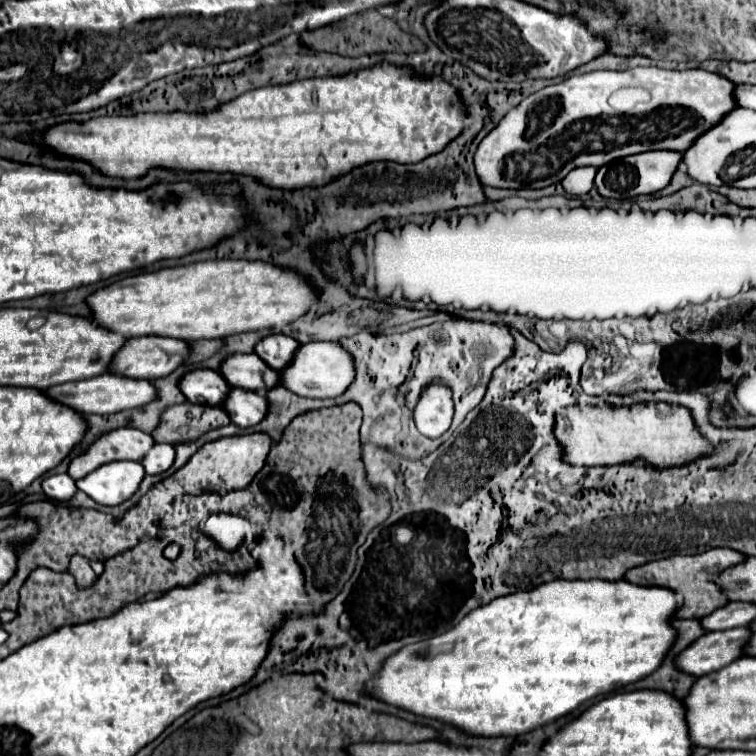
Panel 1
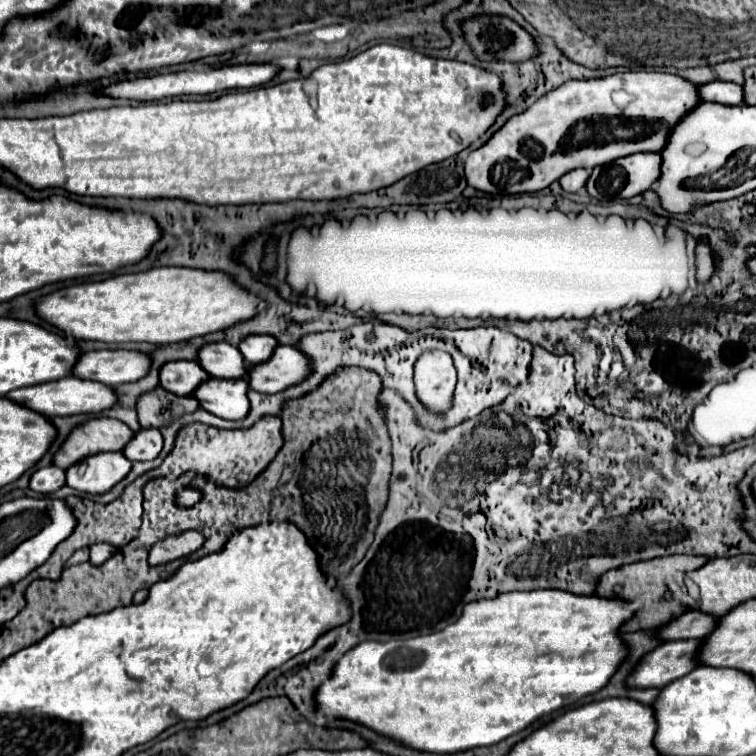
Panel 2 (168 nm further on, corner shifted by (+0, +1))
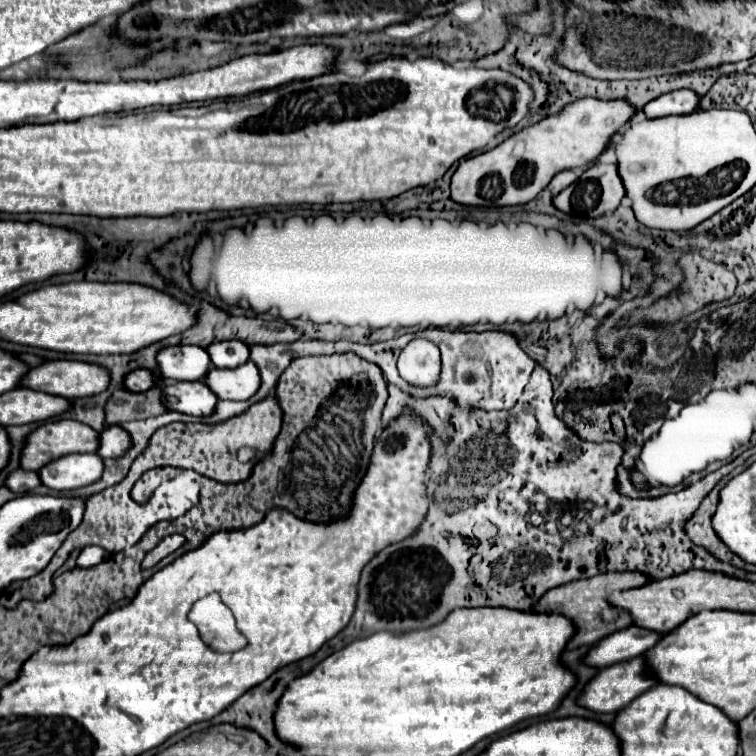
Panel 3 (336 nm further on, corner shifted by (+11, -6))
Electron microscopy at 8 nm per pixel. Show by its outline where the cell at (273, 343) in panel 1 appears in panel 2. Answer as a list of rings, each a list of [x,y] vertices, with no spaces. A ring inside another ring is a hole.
[[[247,335],[237,345],[237,349],[243,353],[243,359],[247,361],[247,365],[257,365],[271,357],[275,345],[277,341],[271,335]]]

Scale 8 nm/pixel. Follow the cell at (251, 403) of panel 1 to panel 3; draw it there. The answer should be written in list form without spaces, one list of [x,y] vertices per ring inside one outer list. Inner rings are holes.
[[[176,382],[164,386],[164,404],[168,410],[206,418],[214,414],[218,398],[204,382]]]

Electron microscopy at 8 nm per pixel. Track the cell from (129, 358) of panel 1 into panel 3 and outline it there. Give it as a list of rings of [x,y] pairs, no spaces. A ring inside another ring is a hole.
[[[50,360],[32,368],[22,386],[74,400],[84,396],[96,396],[104,392],[108,384],[108,368],[100,364],[80,360]]]

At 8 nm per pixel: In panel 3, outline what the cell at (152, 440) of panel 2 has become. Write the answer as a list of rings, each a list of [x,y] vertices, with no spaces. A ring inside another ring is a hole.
[[[110,426],[100,432],[100,456],[102,458],[118,458],[124,456],[132,448],[132,438],[122,426]]]

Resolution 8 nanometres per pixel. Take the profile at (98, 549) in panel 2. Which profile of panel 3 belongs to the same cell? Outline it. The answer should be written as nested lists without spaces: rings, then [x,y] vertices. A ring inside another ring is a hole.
[[[88,546],[88,548],[84,548],[84,550],[80,552],[76,564],[78,564],[80,568],[84,568],[84,566],[96,566],[96,564],[100,564],[100,562],[106,560],[106,558],[108,558],[108,552],[106,552],[104,548]]]

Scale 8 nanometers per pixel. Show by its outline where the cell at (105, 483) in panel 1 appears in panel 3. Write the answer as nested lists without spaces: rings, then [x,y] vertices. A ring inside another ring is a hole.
[[[72,454],[42,468],[40,480],[52,490],[76,490],[102,478],[104,460],[98,454]]]

